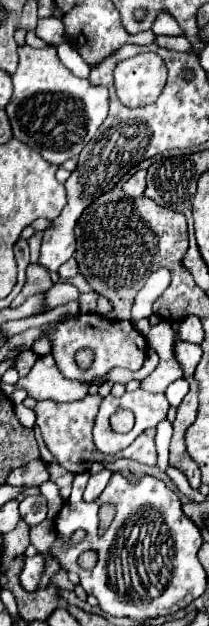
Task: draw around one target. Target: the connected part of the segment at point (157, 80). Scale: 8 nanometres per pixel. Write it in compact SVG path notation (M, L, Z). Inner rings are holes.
M142 53L116 63L114 87L126 107L154 103L166 85L166 65L156 53Z

